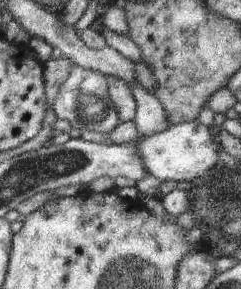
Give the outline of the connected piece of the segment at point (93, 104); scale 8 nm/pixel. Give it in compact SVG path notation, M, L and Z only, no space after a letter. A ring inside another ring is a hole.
M72 62L70 73L61 86L53 101L53 110L57 118L68 120L72 128L90 130L100 134L110 134L122 123L116 107L112 104L107 91L107 76L101 72L82 68Z

